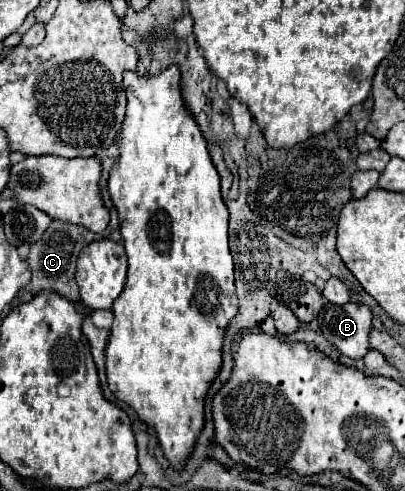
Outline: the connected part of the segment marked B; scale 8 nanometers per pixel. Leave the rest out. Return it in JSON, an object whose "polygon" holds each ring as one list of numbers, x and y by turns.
{"polygon":[[326,304,318,314,320,330,348,358,364,358,370,350,368,334,372,330,372,312,364,304]]}

